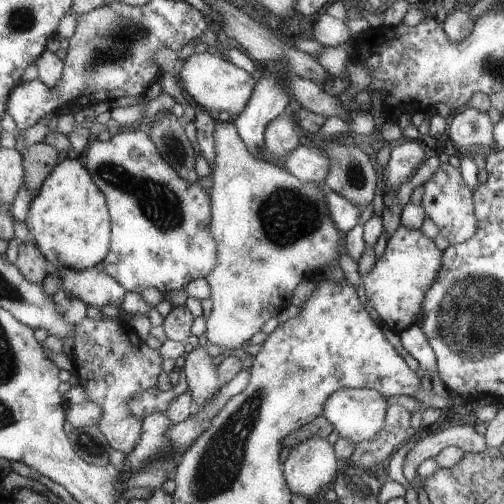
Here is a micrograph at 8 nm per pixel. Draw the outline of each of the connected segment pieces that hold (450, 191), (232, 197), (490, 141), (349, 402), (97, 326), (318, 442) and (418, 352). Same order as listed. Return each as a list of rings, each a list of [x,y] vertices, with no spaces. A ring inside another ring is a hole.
[[[441,163],[437,172],[422,185],[425,190],[421,201],[422,208],[438,228],[439,234],[446,238],[450,245],[462,244],[476,234],[478,228],[472,190],[464,182],[458,167]]]
[[[216,119],[214,124],[214,148],[216,148],[216,158],[214,158],[214,169],[212,174],[212,187],[209,188],[209,196],[211,197],[211,232],[212,237],[216,240],[216,248],[219,250],[219,259],[216,260],[216,266],[212,268],[212,272],[206,276],[208,284],[210,284],[211,295],[209,296],[213,302],[213,309],[210,314],[206,316],[206,338],[208,342],[214,344],[216,347],[231,350],[241,348],[256,332],[262,330],[262,326],[272,318],[272,316],[278,316],[280,310],[284,309],[289,299],[294,294],[296,286],[303,282],[313,270],[324,270],[328,268],[328,264],[332,264],[334,260],[338,260],[340,256],[340,246],[342,246],[342,236],[345,236],[343,232],[340,232],[339,228],[336,228],[330,212],[328,212],[327,193],[328,190],[322,190],[320,184],[316,182],[304,182],[299,177],[292,176],[288,171],[280,170],[279,166],[270,163],[269,161],[258,160],[252,156],[251,152],[248,152],[244,141],[240,139],[239,131],[234,124],[234,119],[230,119],[229,122],[221,122]]]
[[[464,108],[458,112],[448,128],[448,136],[455,142],[460,150],[470,146],[488,146],[497,148],[494,142],[494,124],[490,122],[488,114],[482,114],[474,108]]]
[[[340,388],[328,398],[323,416],[334,428],[333,433],[337,438],[344,438],[356,446],[364,440],[376,440],[376,434],[384,428],[388,407],[387,397],[377,390]]]
[[[84,317],[74,332],[74,348],[71,355],[78,374],[79,385],[86,392],[86,401],[102,408],[99,429],[107,437],[114,451],[130,454],[143,436],[143,420],[132,416],[128,402],[158,384],[162,372],[162,356],[149,348],[127,323],[110,320],[94,320]]]
[[[320,436],[295,444],[284,461],[284,476],[292,489],[292,496],[304,496],[309,501],[320,498],[322,490],[326,490],[326,486],[331,487],[330,480],[336,480],[338,476],[338,460],[332,443],[325,436]]]
[[[412,326],[398,333],[401,345],[405,351],[414,358],[418,364],[418,372],[426,379],[427,384],[438,372],[435,352],[428,346],[428,340],[424,336],[420,326]]]

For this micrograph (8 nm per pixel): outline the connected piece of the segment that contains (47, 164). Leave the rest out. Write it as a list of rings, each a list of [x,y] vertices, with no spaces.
[[[46,142],[36,143],[23,152],[23,166],[28,180],[23,180],[30,190],[38,190],[44,179],[58,164],[60,152]]]

